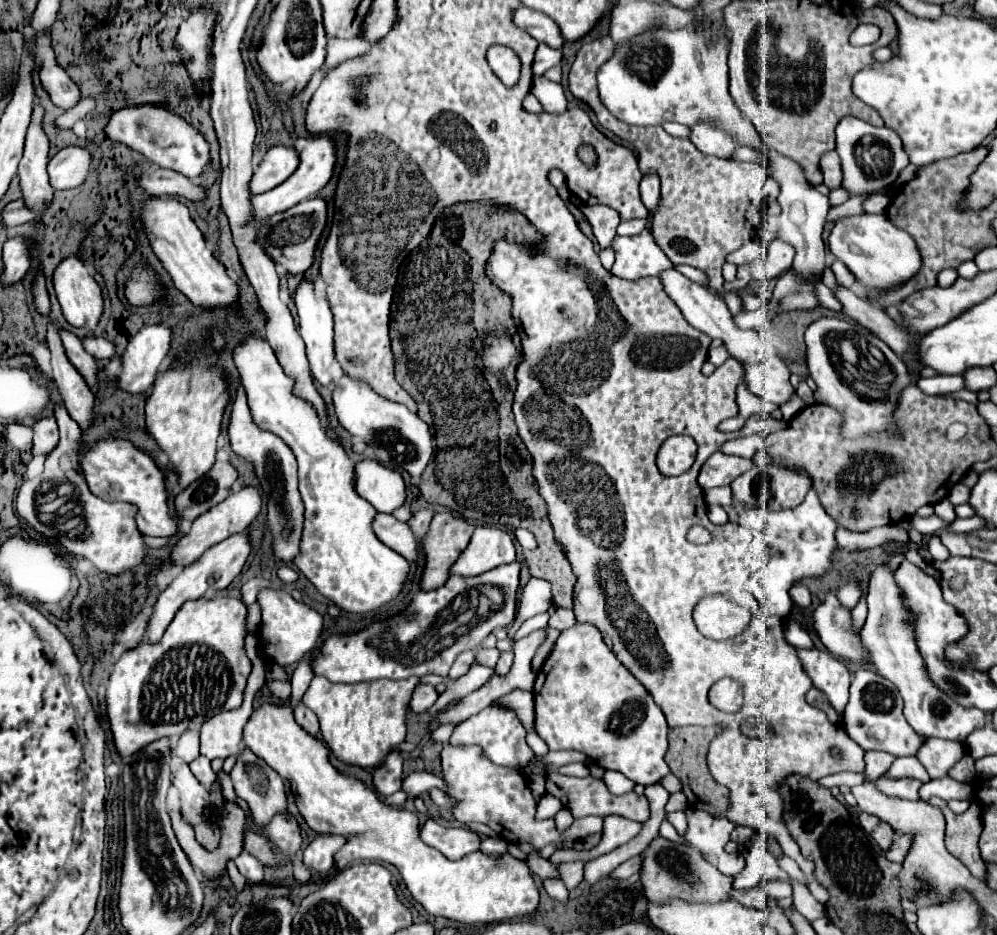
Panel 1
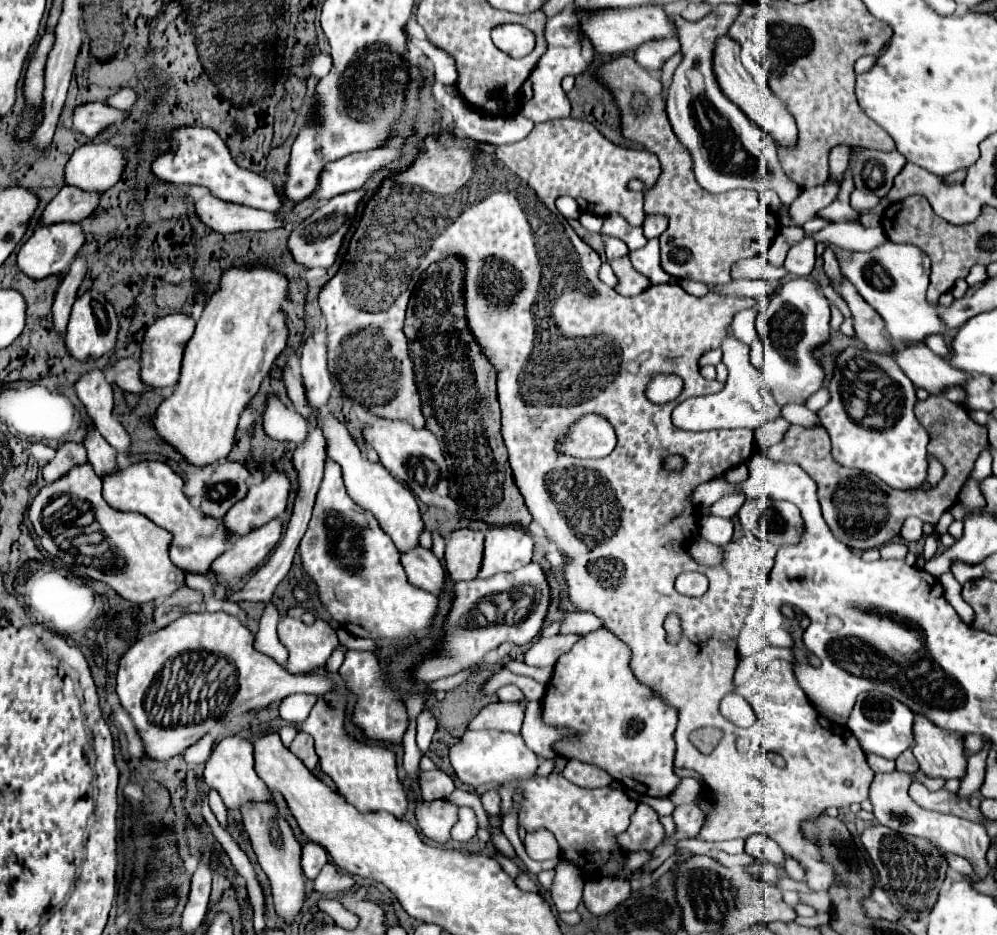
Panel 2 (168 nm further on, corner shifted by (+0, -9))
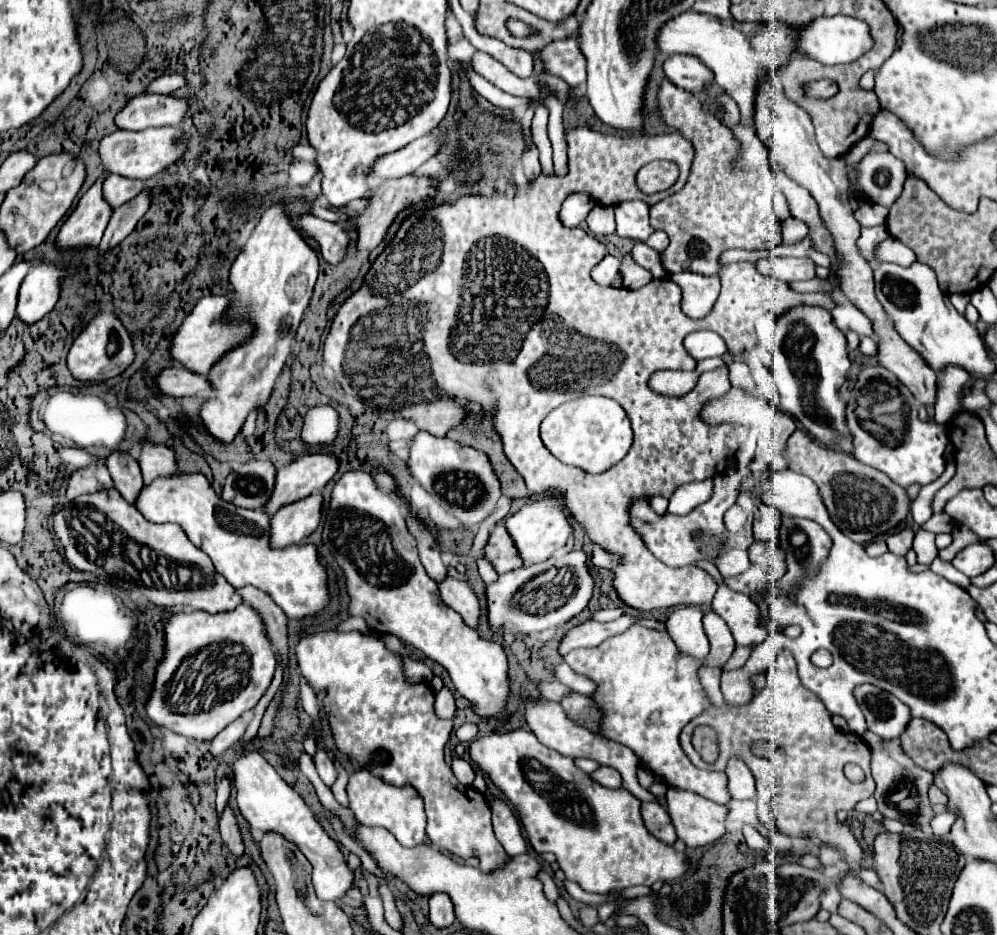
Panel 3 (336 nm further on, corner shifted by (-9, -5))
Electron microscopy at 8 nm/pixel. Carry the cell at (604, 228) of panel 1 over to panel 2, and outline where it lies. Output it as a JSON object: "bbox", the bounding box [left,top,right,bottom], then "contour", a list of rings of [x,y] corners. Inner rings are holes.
{"bbox":[605,237,629,259],"contour":[[[605,237],[605,251],[607,251],[607,259],[617,259],[617,257],[625,257],[629,253],[629,249],[625,247],[625,243],[621,243],[619,239],[613,239],[613,237]]]}

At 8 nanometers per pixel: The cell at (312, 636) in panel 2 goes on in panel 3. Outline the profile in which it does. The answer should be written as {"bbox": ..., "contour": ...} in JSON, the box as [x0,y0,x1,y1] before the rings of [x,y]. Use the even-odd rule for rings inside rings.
{"bbox":[296,631,506,871],"contour":[[[318,631],[306,633],[300,637],[296,645],[298,667],[314,691],[326,689],[328,695],[324,699],[324,709],[328,713],[328,721],[336,739],[336,747],[352,759],[352,769],[370,769],[384,781],[392,785],[410,783],[418,789],[426,803],[426,835],[430,843],[438,849],[446,849],[456,857],[468,859],[472,853],[480,857],[480,869],[490,871],[506,863],[506,851],[498,843],[490,823],[490,807],[482,793],[476,793],[472,787],[464,787],[454,777],[450,765],[444,763],[444,745],[452,733],[452,721],[442,721],[434,715],[434,695],[430,685],[408,685],[402,675],[400,659],[384,647],[380,639],[360,635],[358,631],[338,633],[338,631]],[[382,749],[388,753],[388,765],[370,763],[370,755]]]}

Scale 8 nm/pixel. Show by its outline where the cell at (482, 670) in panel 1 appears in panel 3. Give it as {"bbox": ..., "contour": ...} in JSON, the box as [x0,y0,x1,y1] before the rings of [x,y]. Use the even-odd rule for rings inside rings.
{"bbox":[536,681,570,701],"contour":[[[538,681],[536,685],[540,687],[540,695],[546,697],[546,699],[552,699],[552,701],[560,701],[570,691],[566,685],[562,685],[558,681],[550,681],[550,683],[548,681]]]}

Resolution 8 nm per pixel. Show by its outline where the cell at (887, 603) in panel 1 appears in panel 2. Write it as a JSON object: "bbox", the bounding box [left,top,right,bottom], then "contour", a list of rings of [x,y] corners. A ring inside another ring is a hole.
{"bbox":[913,717,965,779],"contour":[[[915,717],[913,723],[915,747],[913,755],[919,763],[919,771],[925,777],[939,779],[961,779],[965,777],[965,761],[963,755],[963,735],[961,733],[945,733],[925,717]]]}

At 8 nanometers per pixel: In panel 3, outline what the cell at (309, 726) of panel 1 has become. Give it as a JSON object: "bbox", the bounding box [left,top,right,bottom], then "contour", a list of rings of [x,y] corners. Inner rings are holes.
{"bbox":[314,749,336,787],"contour":[[[316,749],[316,755],[314,755],[314,765],[316,765],[316,771],[320,775],[320,779],[332,787],[334,779],[336,779],[336,769],[332,765],[332,761],[328,759],[328,755],[322,751],[322,749]]]}

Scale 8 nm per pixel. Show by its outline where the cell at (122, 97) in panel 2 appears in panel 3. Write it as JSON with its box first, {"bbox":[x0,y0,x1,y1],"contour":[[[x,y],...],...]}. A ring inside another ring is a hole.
{"bbox":[144,75,186,95],"contour":[[[160,75],[156,77],[144,91],[144,95],[150,95],[150,93],[158,93],[158,95],[170,95],[174,89],[182,87],[186,81],[182,75]]]}

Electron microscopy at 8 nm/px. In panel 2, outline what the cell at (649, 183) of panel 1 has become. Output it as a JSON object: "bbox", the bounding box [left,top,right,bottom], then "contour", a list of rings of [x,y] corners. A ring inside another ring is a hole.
{"bbox":[643,217,667,239],"contour":[[[647,217],[643,223],[643,229],[645,229],[647,239],[659,237],[667,229],[667,219],[665,217]]]}

